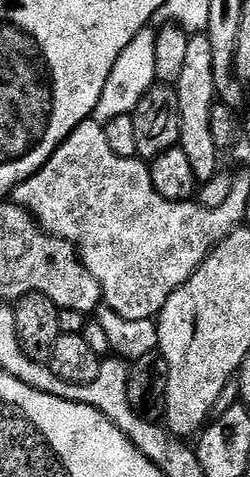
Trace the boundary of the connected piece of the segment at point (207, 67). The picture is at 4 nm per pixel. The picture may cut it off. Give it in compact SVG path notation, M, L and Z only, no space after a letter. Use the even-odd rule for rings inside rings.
M204 33L190 35L188 50L184 60L184 70L176 84L178 93L178 120L182 130L180 146L184 153L188 153L188 162L192 165L192 173L199 184L209 182L219 174L218 156L220 150L216 142L212 141L212 109L216 102L214 90L214 69L212 67L212 41Z

